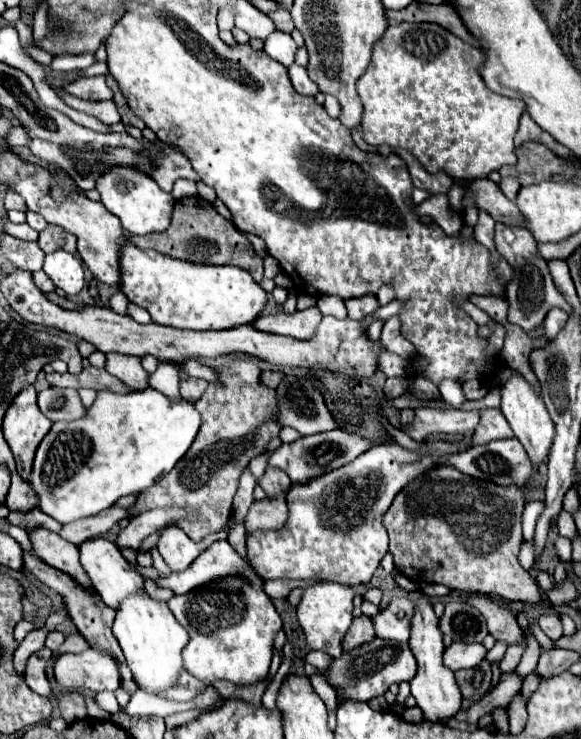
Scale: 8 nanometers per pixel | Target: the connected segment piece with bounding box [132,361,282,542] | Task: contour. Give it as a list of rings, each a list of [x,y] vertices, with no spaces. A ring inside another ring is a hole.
[[[236,361],[228,367],[214,369],[214,373],[216,373],[216,379],[212,383],[208,383],[206,393],[198,401],[198,409],[204,413],[202,415],[204,423],[200,427],[196,441],[188,449],[188,455],[184,455],[184,459],[180,459],[180,463],[176,463],[176,467],[168,475],[158,479],[148,491],[142,491],[138,495],[138,501],[132,505],[132,507],[136,507],[134,509],[136,513],[142,513],[142,511],[154,509],[154,507],[166,507],[166,505],[182,505],[182,507],[186,505],[186,507],[196,509],[200,513],[200,519],[178,523],[195,542],[199,542],[210,533],[218,533],[224,527],[224,523],[228,521],[230,509],[232,509],[232,497],[238,489],[238,479],[240,479],[242,471],[246,469],[248,461],[262,455],[268,449],[270,439],[278,437],[282,431],[280,423],[276,423],[276,391],[262,385],[262,369],[260,367],[256,367],[254,363],[248,363],[248,361]]]

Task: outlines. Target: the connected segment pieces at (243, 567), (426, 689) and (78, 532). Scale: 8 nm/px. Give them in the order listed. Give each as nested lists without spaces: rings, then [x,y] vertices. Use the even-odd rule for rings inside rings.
[[[216,541],[216,543],[212,543],[212,547],[208,547],[204,553],[200,553],[200,557],[196,557],[186,571],[172,573],[166,579],[158,577],[158,579],[154,579],[154,583],[162,589],[170,589],[176,595],[180,595],[180,593],[188,593],[190,589],[204,585],[212,579],[236,575],[236,573],[244,575],[248,581],[252,581],[252,585],[262,587],[260,579],[248,569],[244,559],[230,547],[230,543]]]
[[[420,593],[420,597],[414,601],[414,615],[412,615],[412,627],[410,627],[410,649],[418,661],[418,673],[410,681],[412,685],[412,697],[416,700],[416,705],[422,709],[424,719],[428,721],[438,721],[438,719],[448,719],[460,711],[460,689],[454,679],[454,673],[444,667],[442,655],[444,655],[444,641],[442,641],[442,631],[438,627],[438,617],[434,615],[430,599]]]
[[[110,507],[110,509],[104,509],[100,511],[98,515],[94,517],[88,517],[88,519],[80,519],[80,521],[74,521],[74,523],[68,523],[62,527],[60,535],[74,543],[74,545],[82,545],[84,541],[90,541],[90,539],[96,539],[96,537],[102,537],[112,525],[116,525],[118,521],[122,519],[128,519],[132,515],[132,509],[130,507]]]

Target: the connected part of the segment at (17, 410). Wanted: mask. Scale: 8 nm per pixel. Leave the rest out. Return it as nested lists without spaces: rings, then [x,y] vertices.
[[[34,385],[26,387],[16,395],[4,415],[4,437],[14,453],[16,469],[22,479],[30,477],[36,447],[52,427],[52,421],[38,409],[36,395]]]

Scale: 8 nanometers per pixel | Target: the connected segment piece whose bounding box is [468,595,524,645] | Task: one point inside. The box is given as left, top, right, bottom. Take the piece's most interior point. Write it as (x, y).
(502, 624)

